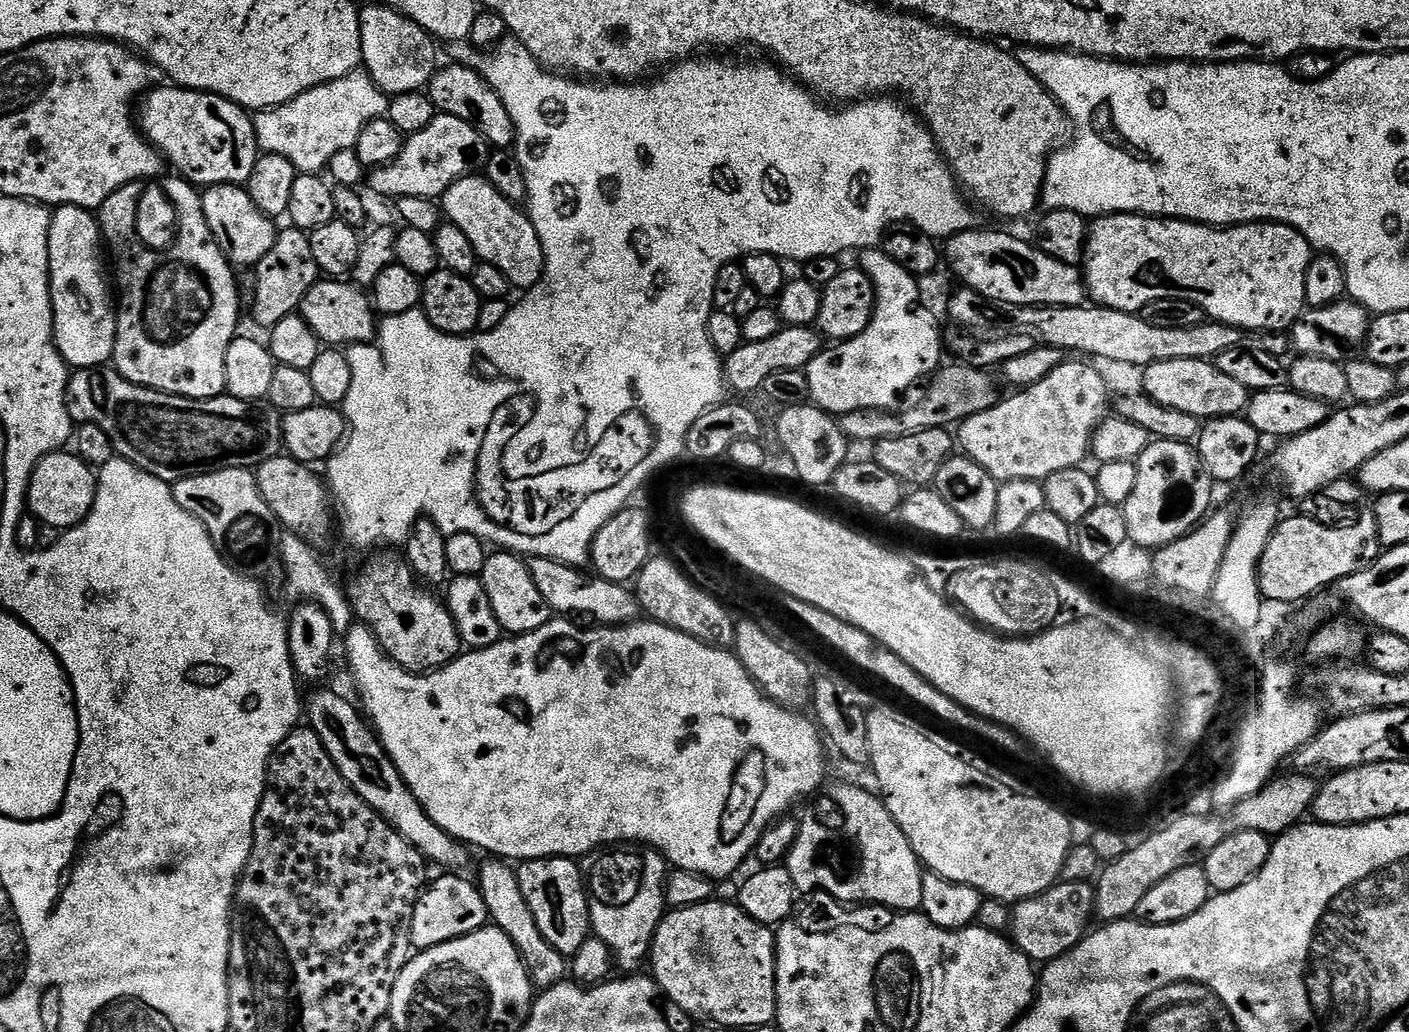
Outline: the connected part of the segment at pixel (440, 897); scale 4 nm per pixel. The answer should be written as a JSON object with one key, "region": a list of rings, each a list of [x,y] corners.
{"region":[[[445,874],[442,878],[431,881],[420,893],[420,900],[414,906],[414,918],[410,922],[413,949],[433,948],[442,942],[477,932],[489,923],[486,902],[482,902],[479,887],[460,876],[463,875]]]}

